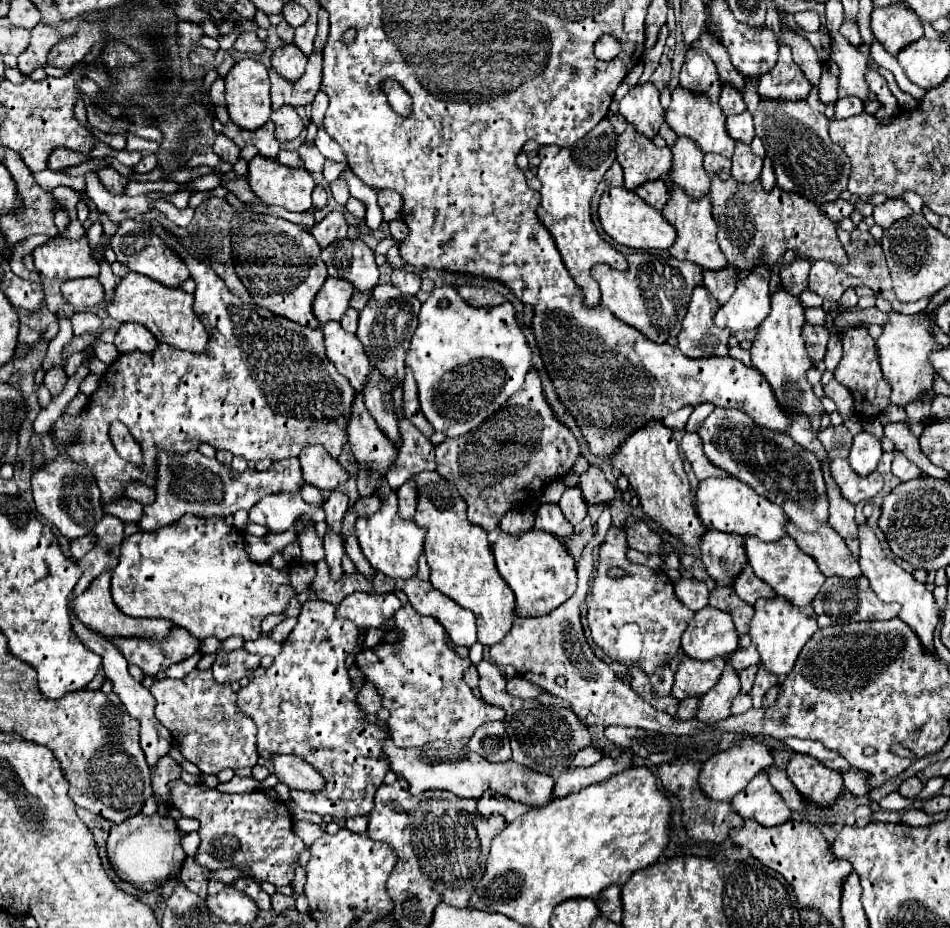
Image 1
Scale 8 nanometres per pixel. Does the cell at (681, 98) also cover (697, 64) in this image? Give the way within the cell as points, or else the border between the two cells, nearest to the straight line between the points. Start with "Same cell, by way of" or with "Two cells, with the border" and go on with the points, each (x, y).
Two cells, with the border (679, 86), (691, 89), (695, 92), (705, 93), (706, 95), (711, 96), (712, 101), (719, 102)

